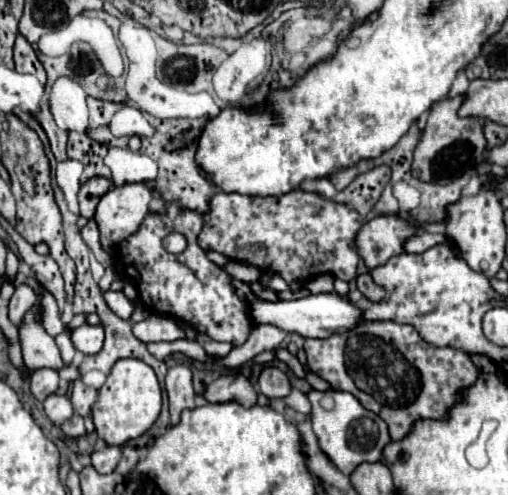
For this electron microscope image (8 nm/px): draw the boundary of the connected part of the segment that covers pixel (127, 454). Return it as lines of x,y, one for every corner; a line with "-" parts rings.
122,446
122,460
120,460
116,472
122,474
122,476
126,476
126,474
136,466
136,462
138,462
138,452
136,452
136,448
132,448
132,446

